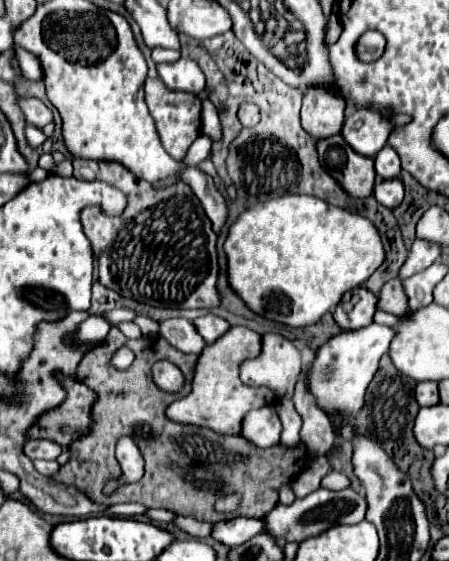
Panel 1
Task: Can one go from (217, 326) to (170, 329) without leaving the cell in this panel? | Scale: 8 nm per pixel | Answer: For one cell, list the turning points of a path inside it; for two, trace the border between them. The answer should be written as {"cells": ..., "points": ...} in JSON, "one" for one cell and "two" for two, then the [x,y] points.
{"cells":"two","points":[[193,322],[193,324],[195,324],[196,326],[197,332],[199,332],[199,334],[205,339],[205,342],[208,345]]}

